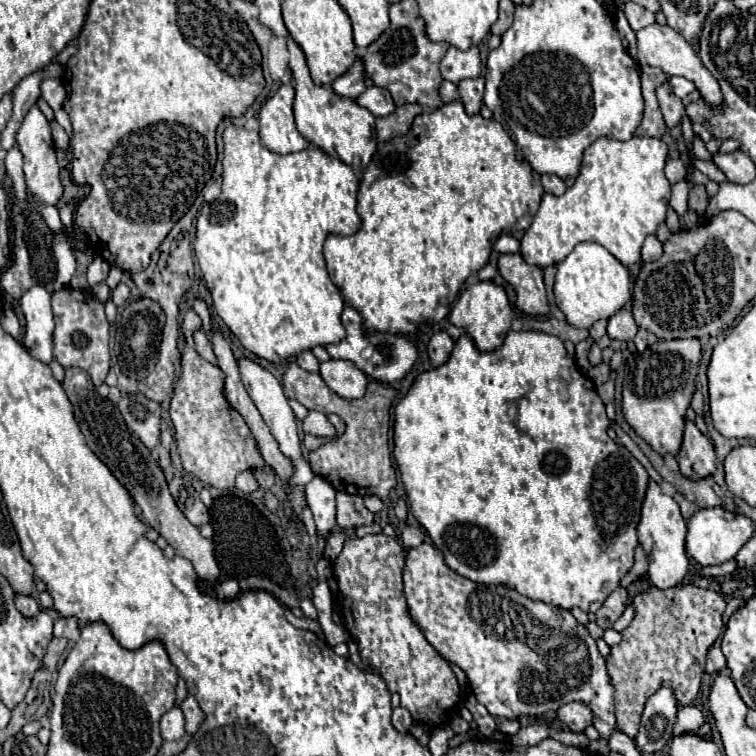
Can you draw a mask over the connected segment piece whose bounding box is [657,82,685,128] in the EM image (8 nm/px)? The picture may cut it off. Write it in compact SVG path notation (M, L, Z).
M667 82L657 90L657 98L659 98L659 106L661 106L661 112L663 112L663 118L665 118L667 126L669 128L677 126L681 122L681 118L685 116L685 106L683 106L681 98L677 98L671 92Z

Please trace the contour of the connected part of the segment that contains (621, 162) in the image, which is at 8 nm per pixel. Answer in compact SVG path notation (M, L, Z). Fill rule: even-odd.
M601 136L599 140L595 140L583 154L581 172L575 184L567 188L563 196L543 194L539 212L535 214L533 224L521 238L521 254L525 262L541 268L555 266L561 260L565 260L565 256L581 242L597 242L609 248L609 252L613 252L613 256L617 256L617 260L621 260L621 264L625 266L639 262L643 240L649 234L655 234L657 226L667 218L667 206L671 196L671 184L663 172L667 154L669 154L669 146L659 138L633 136L631 140L621 142Z

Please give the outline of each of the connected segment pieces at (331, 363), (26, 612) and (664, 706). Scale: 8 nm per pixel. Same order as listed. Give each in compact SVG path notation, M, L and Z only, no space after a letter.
M327 360L319 368L325 384L341 398L361 398L365 394L369 378L349 360Z
M17 596L15 606L25 618L33 618L33 616L39 614L39 604L37 604L37 600L33 596Z
M661 686L655 694L649 696L643 710L639 734L635 738L635 744L643 754L653 754L667 746L667 742L673 738L677 710L679 704L673 688Z

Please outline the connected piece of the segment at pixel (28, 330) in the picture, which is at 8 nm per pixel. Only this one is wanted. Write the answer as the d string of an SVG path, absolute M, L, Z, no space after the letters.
M33 286L21 298L21 308L25 314L25 338L23 344L31 356L49 364L53 360L53 314L51 314L51 294L43 286Z

